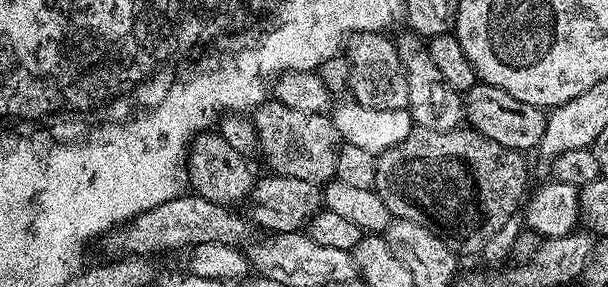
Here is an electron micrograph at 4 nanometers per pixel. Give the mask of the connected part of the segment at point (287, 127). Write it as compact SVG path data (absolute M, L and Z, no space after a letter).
M268 99L253 112L258 151L271 159L272 173L301 178L305 182L323 186L336 179L341 137L334 119L322 112L302 112L285 106L280 100Z

